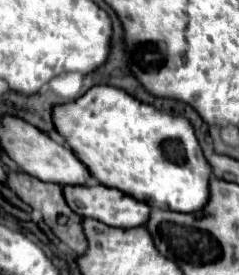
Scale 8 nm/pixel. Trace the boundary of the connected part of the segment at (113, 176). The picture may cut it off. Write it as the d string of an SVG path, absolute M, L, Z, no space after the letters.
M93 86L81 98L53 106L53 126L65 138L73 154L85 162L89 174L109 188L117 188L151 208L197 212L209 200L209 176L211 168L201 152L195 132L187 118L159 112L157 108L143 104L115 86Z

